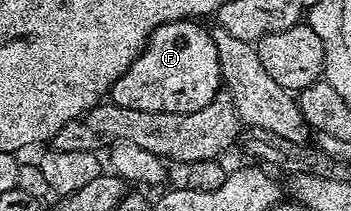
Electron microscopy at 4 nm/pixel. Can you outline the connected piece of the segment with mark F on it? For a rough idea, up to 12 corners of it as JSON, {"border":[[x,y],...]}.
{"border":[[160,24],[110,86],[140,112],[196,112],[223,89],[213,33]]}

